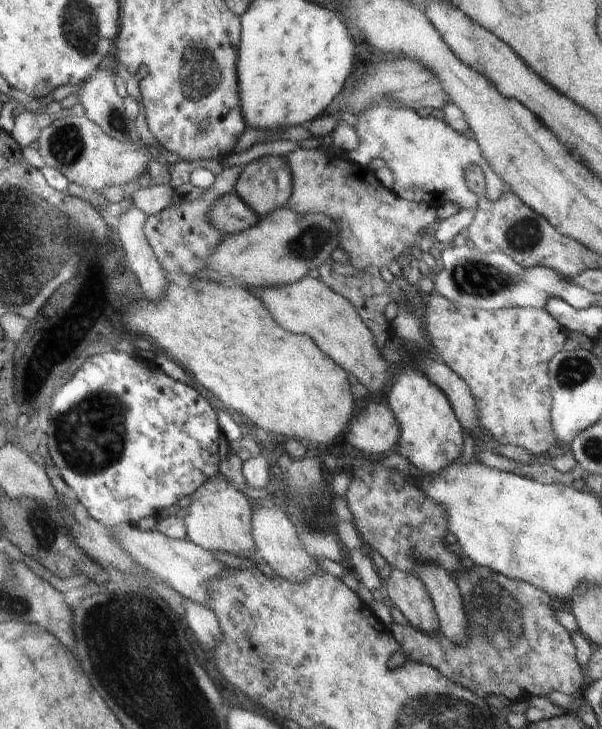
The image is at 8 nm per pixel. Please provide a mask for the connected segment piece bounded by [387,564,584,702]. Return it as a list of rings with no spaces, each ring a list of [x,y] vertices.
[[[474,564],[470,568],[463,566],[460,571],[455,571],[454,578],[457,580],[467,616],[467,644],[458,646],[442,633],[425,633],[413,625],[401,625],[393,620],[387,629],[400,645],[407,661],[431,666],[446,678],[468,687],[482,698],[489,694],[504,694],[512,702],[518,702],[534,696],[548,696],[551,692],[564,692],[582,699],[582,667],[576,661],[576,650],[570,632],[556,621],[551,601],[553,598],[547,592],[530,583],[508,579],[492,569]]]

